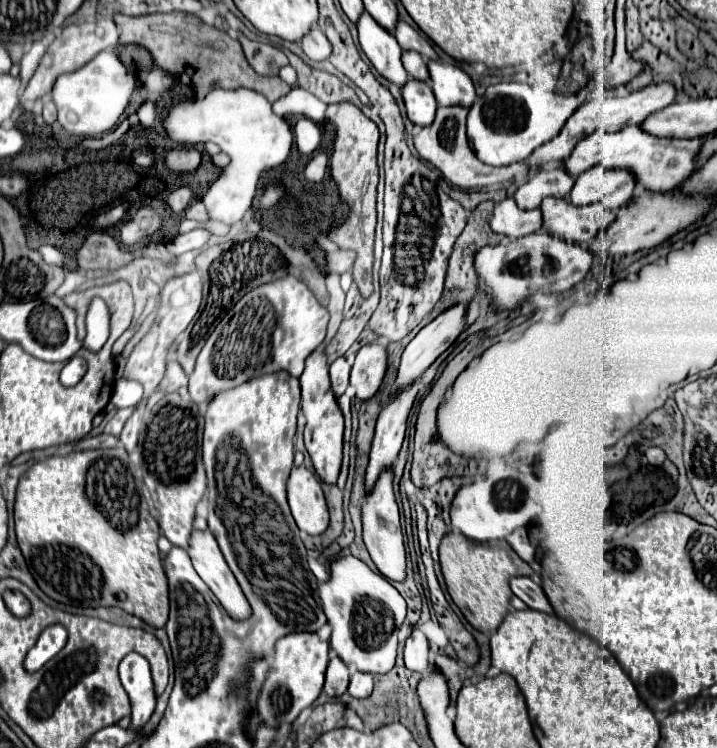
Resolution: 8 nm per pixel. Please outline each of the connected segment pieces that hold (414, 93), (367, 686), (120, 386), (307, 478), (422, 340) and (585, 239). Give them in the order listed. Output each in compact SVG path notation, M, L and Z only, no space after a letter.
M412 79L404 85L402 95L404 95L408 119L420 127L432 125L432 119L434 119L436 107L438 107L434 93L432 93L432 87L428 83Z
M354 671L352 677L350 677L348 693L352 697L358 697L358 699L368 697L372 693L372 675L370 673L362 673L362 671Z
M116 379L110 401L114 403L116 409L124 409L124 407L134 407L140 401L140 397L142 397L140 383L130 379Z
M294 467L286 483L292 517L300 531L320 535L328 527L328 507L322 493L322 483L306 467Z
M464 303L452 305L446 311L442 311L432 323L428 323L426 327L420 329L420 333L408 343L408 347L406 347L406 351L402 355L402 363L400 363L400 369L398 369L398 379L394 383L394 389L400 389L400 387L416 381L434 363L434 359L440 353L444 353L460 337L462 331L466 331L466 327L468 327L466 313L468 313L468 305L464 305Z
M548 197L540 205L544 217L544 229L552 235L564 237L566 241L576 241L580 245L590 245L598 231L602 229L602 217L606 209L600 203L588 207L576 207L568 199Z

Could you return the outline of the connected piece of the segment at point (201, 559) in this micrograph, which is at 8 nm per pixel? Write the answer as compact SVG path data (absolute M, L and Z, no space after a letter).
M196 529L192 531L188 555L192 559L196 573L212 589L212 593L218 597L222 607L234 619L250 617L250 605L240 585L236 583L232 571L228 569L218 549L218 543L210 531L196 531Z

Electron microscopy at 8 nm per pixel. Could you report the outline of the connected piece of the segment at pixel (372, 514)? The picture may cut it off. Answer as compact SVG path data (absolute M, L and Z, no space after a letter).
M384 469L380 477L376 479L372 491L364 497L362 503L362 535L366 549L378 567L378 571L390 579L390 581L404 581L406 577L406 551L404 551L404 541L402 541L402 531L400 531L400 517L398 517L398 505L394 499L392 491L392 479L394 479L394 469Z

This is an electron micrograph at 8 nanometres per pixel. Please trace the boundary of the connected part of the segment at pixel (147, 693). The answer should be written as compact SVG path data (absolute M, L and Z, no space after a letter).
M138 653L126 655L120 661L120 681L132 699L132 725L144 727L156 705L148 661Z

